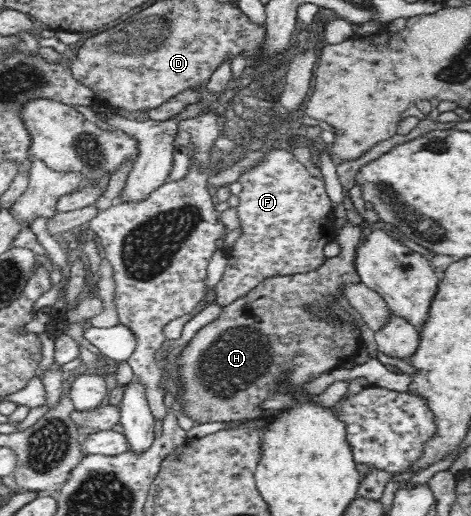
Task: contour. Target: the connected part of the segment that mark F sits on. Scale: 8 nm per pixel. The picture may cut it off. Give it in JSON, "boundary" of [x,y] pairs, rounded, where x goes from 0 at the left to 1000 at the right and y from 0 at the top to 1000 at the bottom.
{"boundary":[[[577,289],[533,329],[505,347],[514,359],[507,372],[505,421],[514,450],[493,479],[469,543],[459,550],[456,587],[480,595],[503,578],[516,576],[561,539],[645,531],[669,525],[696,502],[686,490],[688,479],[713,455],[707,432],[707,397],[690,366],[690,351],[658,341],[654,329],[631,310],[624,297],[601,289]]]}

